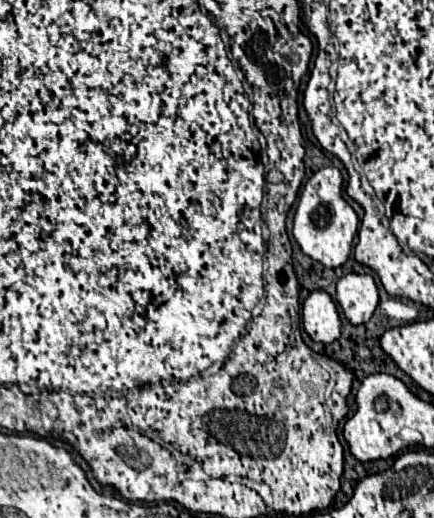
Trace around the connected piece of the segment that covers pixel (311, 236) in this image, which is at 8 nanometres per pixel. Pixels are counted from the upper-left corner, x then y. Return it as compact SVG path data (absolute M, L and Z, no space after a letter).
M325 166L315 172L303 186L299 196L299 206L295 212L293 236L301 250L313 260L321 262L327 268L337 268L347 262L353 238L359 228L357 212L343 198L343 176L335 166Z

